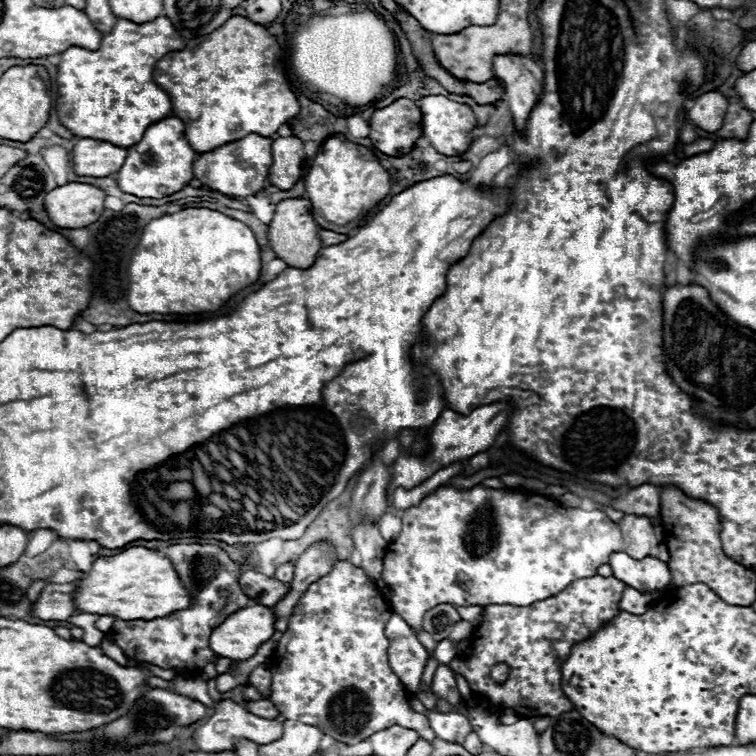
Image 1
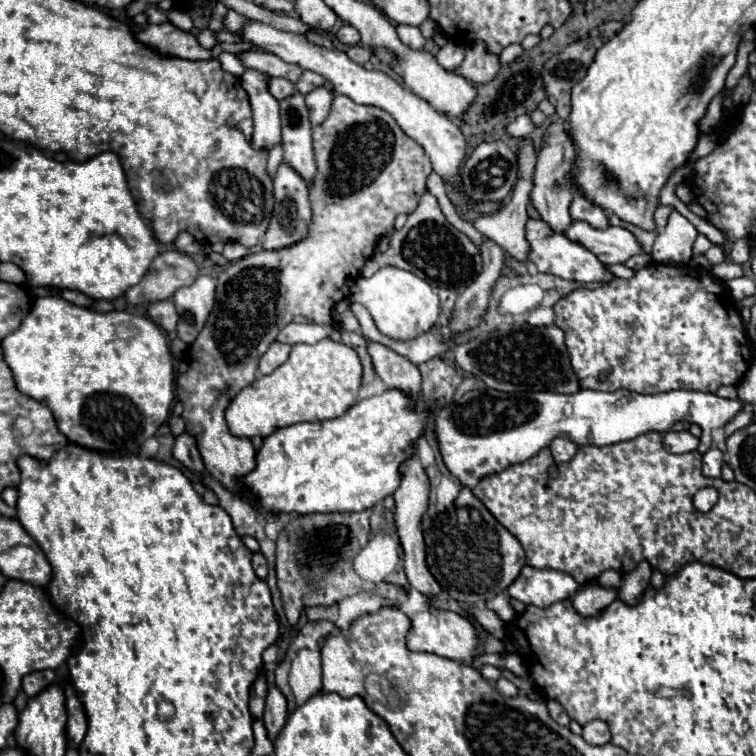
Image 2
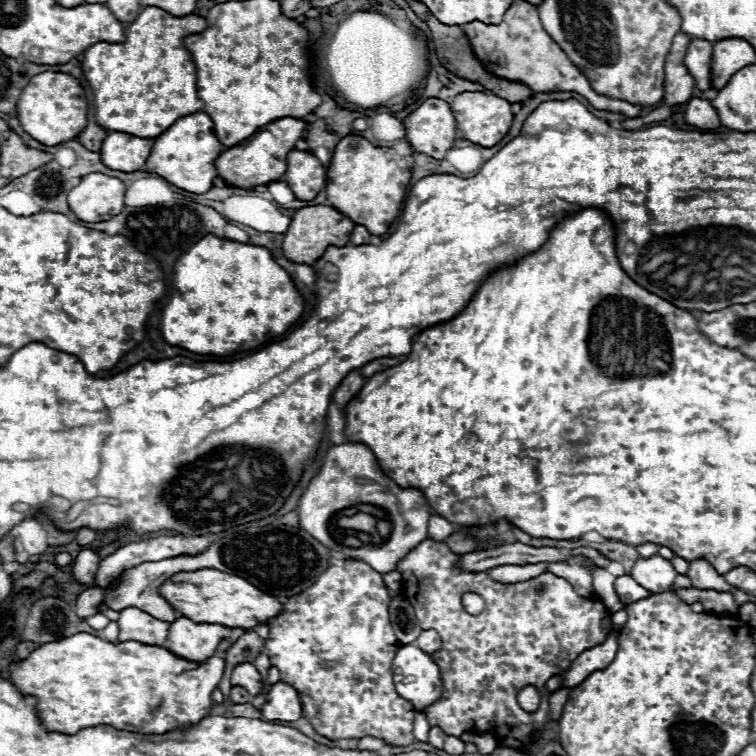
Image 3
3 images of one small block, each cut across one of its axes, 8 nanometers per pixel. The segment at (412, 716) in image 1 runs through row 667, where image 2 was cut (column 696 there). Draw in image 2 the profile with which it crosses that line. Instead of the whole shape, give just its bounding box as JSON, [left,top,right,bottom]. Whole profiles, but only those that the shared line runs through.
[554,264,752,394]

